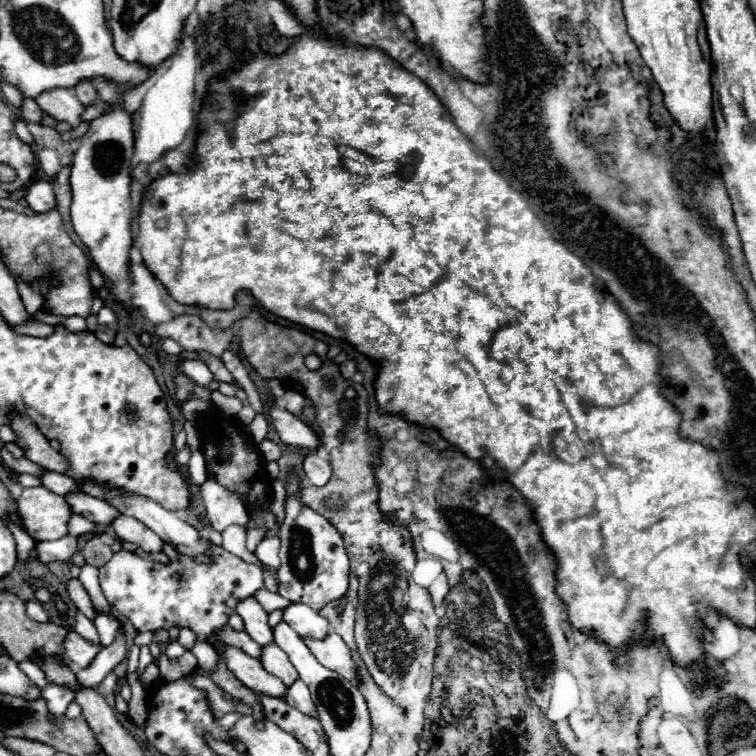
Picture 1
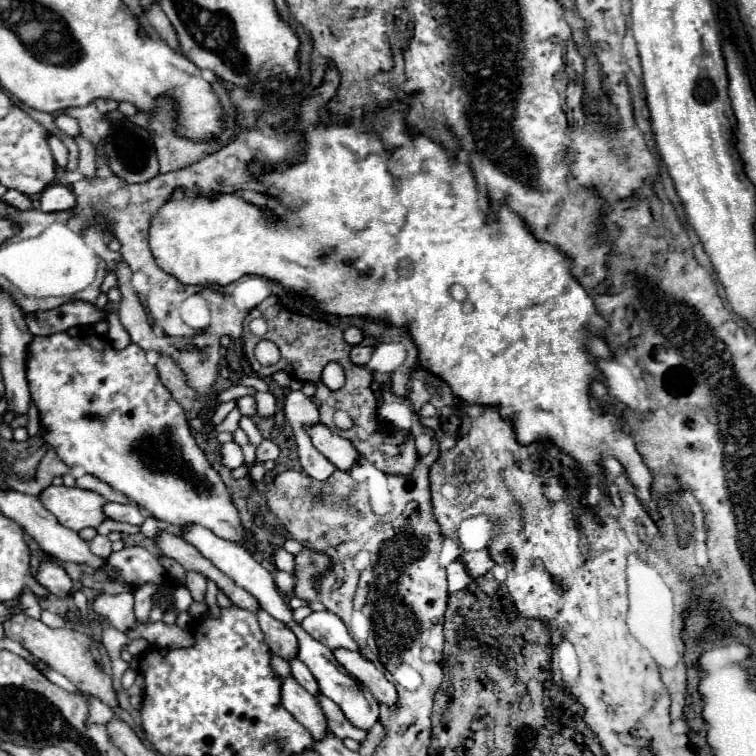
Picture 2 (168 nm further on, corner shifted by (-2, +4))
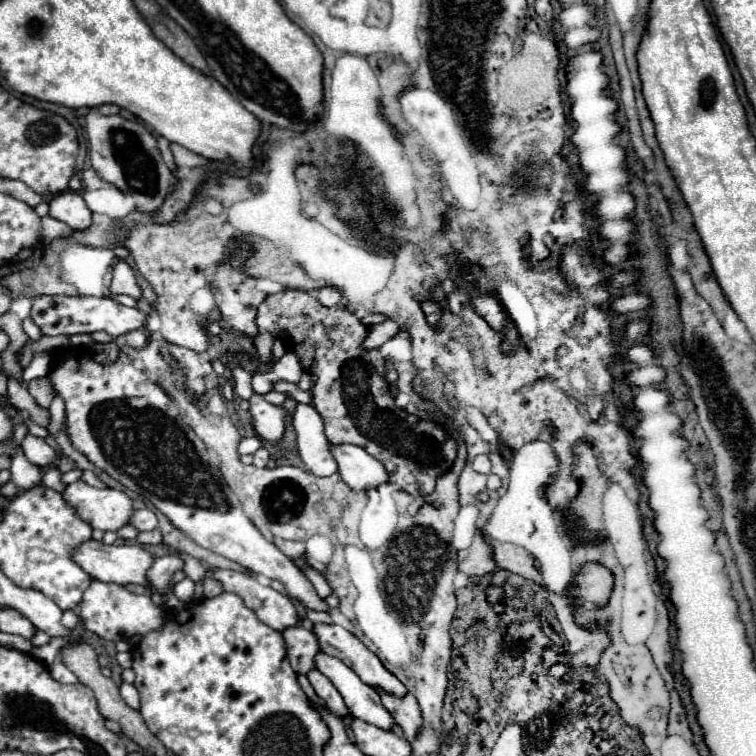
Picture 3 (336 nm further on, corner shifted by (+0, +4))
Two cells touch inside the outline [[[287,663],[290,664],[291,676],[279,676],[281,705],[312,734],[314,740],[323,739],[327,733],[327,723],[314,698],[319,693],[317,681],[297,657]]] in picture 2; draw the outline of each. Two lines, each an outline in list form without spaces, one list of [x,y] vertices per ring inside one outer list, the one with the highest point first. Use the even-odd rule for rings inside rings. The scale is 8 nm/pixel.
[[[297,657],[287,661],[290,664],[291,676],[299,683],[300,686],[304,687],[311,695],[317,695],[319,693],[317,681],[308,670],[308,667],[300,661]]]
[[[292,676],[279,678],[281,705],[312,734],[314,740],[323,739],[327,733],[326,718],[314,695],[308,693]]]

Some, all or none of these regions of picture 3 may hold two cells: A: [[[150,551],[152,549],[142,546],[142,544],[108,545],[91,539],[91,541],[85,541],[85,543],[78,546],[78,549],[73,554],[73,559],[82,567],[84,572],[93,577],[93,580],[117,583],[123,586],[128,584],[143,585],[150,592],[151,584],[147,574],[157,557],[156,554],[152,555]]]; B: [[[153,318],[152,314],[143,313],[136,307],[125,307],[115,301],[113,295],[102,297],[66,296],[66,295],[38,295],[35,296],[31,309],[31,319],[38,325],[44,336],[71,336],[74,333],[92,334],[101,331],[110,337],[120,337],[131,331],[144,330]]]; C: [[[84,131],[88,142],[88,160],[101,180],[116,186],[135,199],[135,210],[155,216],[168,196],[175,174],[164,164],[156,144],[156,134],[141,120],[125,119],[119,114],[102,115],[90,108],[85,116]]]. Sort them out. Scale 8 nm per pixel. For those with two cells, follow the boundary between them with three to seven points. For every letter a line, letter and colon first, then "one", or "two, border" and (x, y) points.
A: one
B: one
C: one

